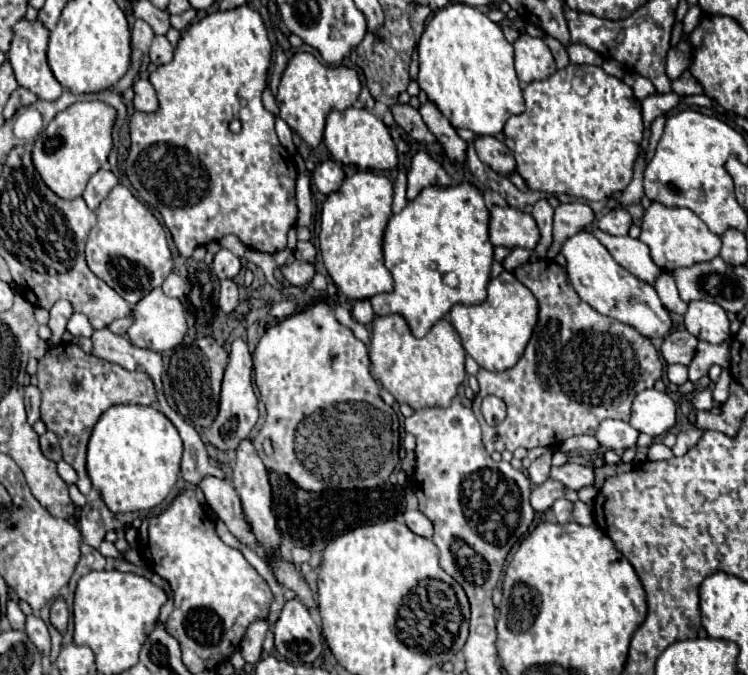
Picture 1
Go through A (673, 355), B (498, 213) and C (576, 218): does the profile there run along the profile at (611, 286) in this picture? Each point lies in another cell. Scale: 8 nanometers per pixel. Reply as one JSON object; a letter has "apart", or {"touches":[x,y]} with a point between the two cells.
{"A":{"touches":[666,335]},"B":"apart","C":{"touches":[571,236]}}

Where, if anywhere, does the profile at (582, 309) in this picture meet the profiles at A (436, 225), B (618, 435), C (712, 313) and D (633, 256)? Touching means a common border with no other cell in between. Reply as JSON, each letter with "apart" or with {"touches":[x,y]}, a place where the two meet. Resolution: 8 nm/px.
{"A":"apart","B":{"touches":[609,418]},"C":"apart","D":"apart"}

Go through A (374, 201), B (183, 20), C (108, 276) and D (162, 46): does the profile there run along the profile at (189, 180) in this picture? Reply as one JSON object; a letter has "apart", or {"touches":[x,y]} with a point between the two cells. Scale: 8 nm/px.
{"A":"apart","B":{"touches":[190,23]},"C":{"touches":[159,218]},"D":{"touches":[171,58]}}

